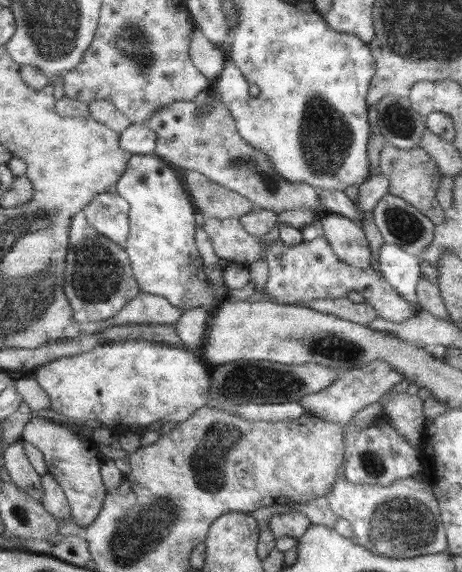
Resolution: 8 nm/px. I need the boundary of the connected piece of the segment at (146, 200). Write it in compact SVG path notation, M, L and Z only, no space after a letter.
M155 155L130 158L114 191L129 202L129 235L124 244L139 291L163 297L182 313L202 305L208 316L220 305L208 292L208 277L194 240L195 205L169 164Z

